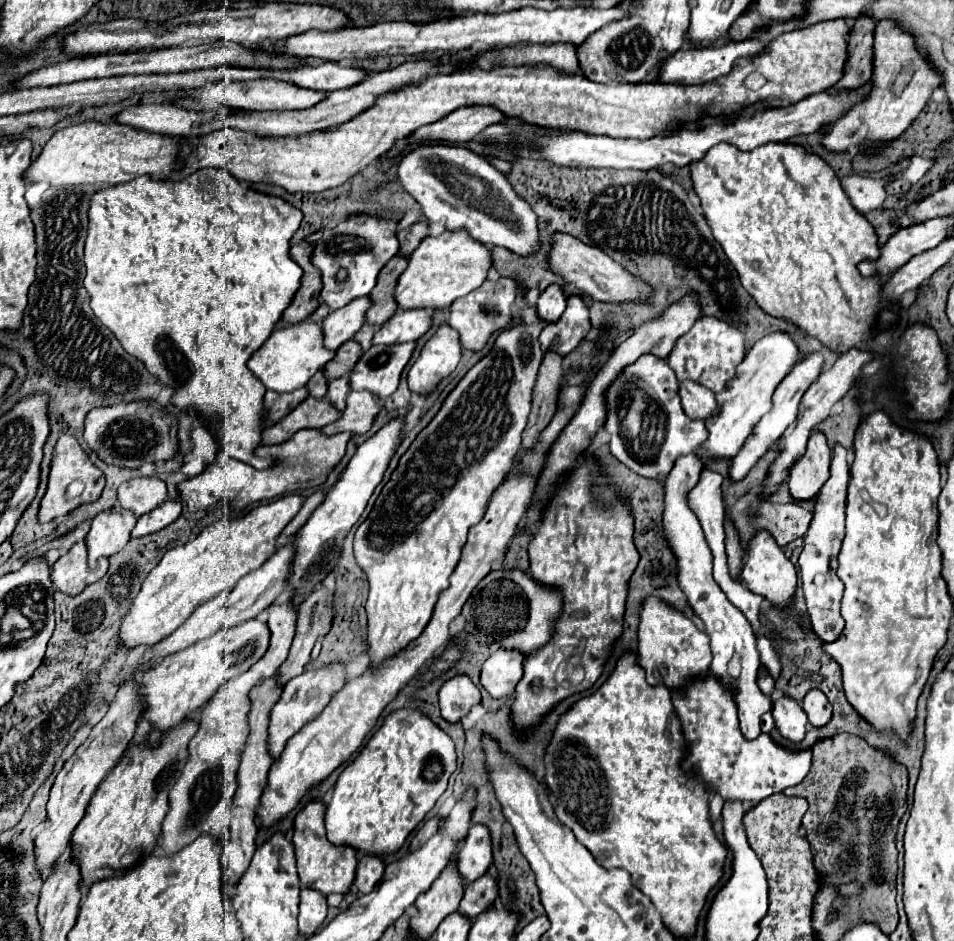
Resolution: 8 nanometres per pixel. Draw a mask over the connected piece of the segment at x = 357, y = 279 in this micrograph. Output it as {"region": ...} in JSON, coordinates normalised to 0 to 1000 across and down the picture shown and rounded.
{"region":[[[368,230],[355,236],[351,242],[353,242],[353,249],[349,251],[341,249],[330,259],[330,266],[326,272],[326,278],[330,281],[330,285],[334,285],[339,291],[336,317],[349,329],[360,327],[372,317],[385,315],[393,304],[393,298],[401,281],[406,281],[418,268],[418,257],[414,253],[416,234],[397,232],[397,230],[387,230],[385,234],[378,234],[376,230]]]}

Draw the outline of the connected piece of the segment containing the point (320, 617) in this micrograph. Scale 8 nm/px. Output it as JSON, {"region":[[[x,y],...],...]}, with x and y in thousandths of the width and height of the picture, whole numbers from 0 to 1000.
{"region":[[[351,612],[345,614],[326,631],[316,644],[311,652],[311,674],[307,678],[307,687],[303,699],[292,710],[292,723],[299,729],[305,721],[318,714],[320,706],[324,704],[326,689],[336,674],[345,672],[347,665],[347,644],[345,633],[351,629]]]}

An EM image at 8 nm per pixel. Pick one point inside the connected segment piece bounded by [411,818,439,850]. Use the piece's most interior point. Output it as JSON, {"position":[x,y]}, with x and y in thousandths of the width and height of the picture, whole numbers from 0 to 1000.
{"position":[452,878]}

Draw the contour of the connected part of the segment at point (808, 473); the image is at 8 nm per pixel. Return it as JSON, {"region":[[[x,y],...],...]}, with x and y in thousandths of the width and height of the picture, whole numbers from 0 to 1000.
{"region":[[[852,459],[846,470],[846,480],[829,497],[829,506],[825,512],[827,523],[835,533],[852,531],[858,525],[858,521],[871,506],[869,491],[871,478],[865,463],[861,459]]]}

